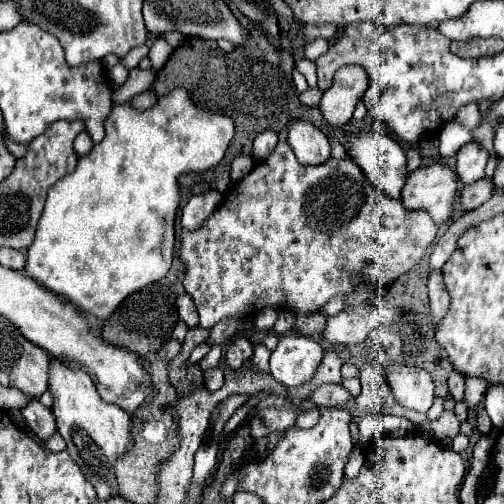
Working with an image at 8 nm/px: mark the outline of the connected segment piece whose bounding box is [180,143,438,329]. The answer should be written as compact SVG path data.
M278 143L276 149L272 151L270 159L264 159L260 163L256 163L256 167L252 169L250 175L246 175L222 201L222 205L202 223L202 227L198 227L196 231L182 231L182 239L180 239L180 261L186 267L186 275L184 275L184 289L186 293L194 299L198 315L200 315L200 327L204 329L212 329L218 321L222 319L238 319L238 317L246 317L246 315L254 315L256 309L262 307L274 307L274 309L290 309L290 311L298 311L298 313L310 313L310 311L318 311L322 305L328 303L328 299L336 297L336 295L346 295L350 291L354 291L354 275L362 277L366 283L382 283L382 285L392 285L394 281L398 281L400 275L408 273L424 255L426 249L432 245L432 241L436 239L436 225L432 223L432 219L428 217L428 213L412 213L402 209L402 201L398 199L388 199L388 195L382 195L380 191L376 191L376 187L372 187L372 183L368 183L368 179L364 179L364 173L360 171L360 167L356 167L356 163L346 157L346 159L328 159L322 165L314 165L314 167L304 167L296 161L292 147L288 143Z

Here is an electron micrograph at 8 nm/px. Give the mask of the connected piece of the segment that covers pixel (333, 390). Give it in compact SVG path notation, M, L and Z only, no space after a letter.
M320 385L312 393L312 401L318 407L346 407L352 395L342 385Z

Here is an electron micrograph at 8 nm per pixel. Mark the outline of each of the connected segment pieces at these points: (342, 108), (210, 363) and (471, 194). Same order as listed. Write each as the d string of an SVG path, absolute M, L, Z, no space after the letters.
M346 65L340 67L334 75L332 87L324 93L320 101L322 117L332 127L342 127L350 121L360 95L364 95L364 87L368 87L368 75L364 75L362 67Z
M213 345L209 353L198 363L203 371L217 367L222 355L222 349L219 345Z
M480 179L480 183L470 183L460 191L460 203L466 211L478 209L482 203L486 203L492 197L494 183L490 179Z

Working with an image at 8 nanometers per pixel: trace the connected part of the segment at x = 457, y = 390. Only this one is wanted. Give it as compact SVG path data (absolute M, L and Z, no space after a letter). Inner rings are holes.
M454 371L448 379L448 387L450 387L450 393L456 401L462 401L464 397L464 375L460 375L458 371Z

